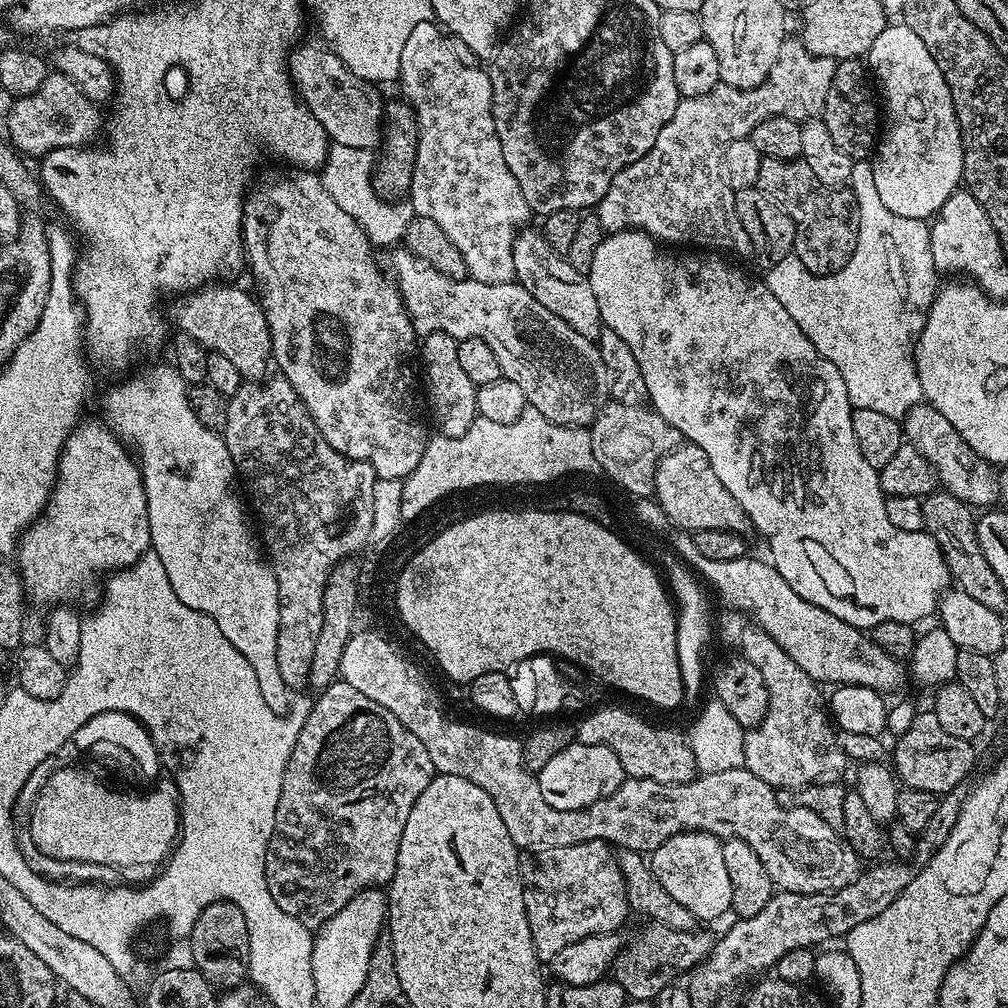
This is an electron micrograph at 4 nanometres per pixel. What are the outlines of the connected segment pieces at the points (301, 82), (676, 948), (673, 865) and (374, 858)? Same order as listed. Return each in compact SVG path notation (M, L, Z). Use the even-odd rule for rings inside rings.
M297 43L288 53L289 75L300 95L301 103L318 119L333 145L368 151L377 149L383 139L383 115L386 111L379 87L368 80L358 78L331 49L304 43Z
M655 922L645 923L640 937L632 945L625 947L612 963L610 972L616 981L627 990L632 1000L655 1001L686 970L700 964L710 954L714 940L701 930L683 932L670 930Z
M680 832L650 854L649 867L656 880L700 922L731 911L733 890L723 864L721 846L720 838L709 833Z
M342 679L317 696L320 697L313 702L308 717L300 724L290 762L282 774L274 830L264 863L266 886L274 902L309 930L321 928L365 888L387 885L396 875L398 846L402 830L406 830L406 818L410 818L418 794L437 775L426 746L374 698L366 698L366 694Z

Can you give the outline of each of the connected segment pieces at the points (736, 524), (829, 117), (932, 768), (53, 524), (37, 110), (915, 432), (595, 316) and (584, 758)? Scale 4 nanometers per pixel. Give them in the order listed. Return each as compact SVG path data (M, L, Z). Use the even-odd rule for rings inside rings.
M691 442L683 443L661 457L653 473L653 493L665 517L683 531L726 530L740 535L751 531L749 516L741 503L719 481L706 452Z
M863 59L841 60L837 63L834 79L830 81L830 91L826 94L822 119L826 130L830 130L830 138L834 138L834 143L838 145L838 150L845 152L854 162L867 160L873 155L882 128L882 108Z
M931 710L917 711L909 729L897 735L895 740L896 749L893 752L891 749L890 764L904 788L937 794L955 792L976 764L973 741L953 738L951 734L946 734L946 729L938 723L936 713Z
M81 422L73 428L72 433L68 435L64 443L64 449L62 450L60 461L56 467L56 484L52 487L50 502L44 507L44 511L41 512L36 521L28 525L28 527L20 533L18 547L14 556L15 559L20 559L18 571L21 580L24 581L24 595L31 603L33 600L36 604L64 606L69 602L74 602L70 600L76 600L83 594L84 587L95 578L96 572L111 574L120 571L121 568L129 568L141 554L151 549L150 518L146 510L146 490L144 489L142 478L140 477L139 463L134 459L133 453L129 451L125 445L121 444L119 440L113 437L111 428L105 426L103 423L100 424L87 424L87 422Z
M49 71L48 77L34 90L34 94L21 96L13 102L9 112L7 139L13 148L25 157L36 156L43 158L56 148L78 148L93 143L96 131L101 131L102 116L98 113L97 105L93 104L70 78L61 72Z
M927 402L915 404L904 415L902 427L905 441L913 444L918 454L922 454L934 466L936 479L943 491L954 494L954 498L970 506L977 509L980 507L980 510L987 509L999 501L1000 477L997 469L989 460L982 458L972 449L966 438L962 438L962 434L958 434L958 430L954 430L954 426L944 415L938 414L938 410L934 410L932 404Z
M521 230L516 234L514 242L514 270L516 280L529 292L529 294L550 314L558 314L566 326L578 330L584 336L591 337L599 333L602 325L600 311L598 310L598 298L594 298L594 290L590 290L590 282L585 273L576 272L570 262L558 255L546 242L546 238L539 231L528 232Z
M572 743L556 754L538 774L542 798L554 806L554 810L579 810L589 806L604 795L614 794L626 779L618 754L605 744Z

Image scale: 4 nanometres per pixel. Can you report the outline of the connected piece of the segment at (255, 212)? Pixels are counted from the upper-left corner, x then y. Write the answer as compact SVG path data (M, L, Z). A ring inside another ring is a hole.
M300 170L300 171L297 171L297 172L296 172L296 173L295 173L295 174L292 174L292 175L296 175L296 176L288 176L288 177L286 177L286 178L285 178L285 180L276 180L276 181L274 181L274 182L273 182L273 184L268 184L268 185L266 185L266 186L265 186L265 188L256 188L256 189L254 189L254 190L253 190L253 192L252 192L252 189L251 189L251 191L249 191L249 192L248 192L248 193L247 193L247 195L245 195L245 198L244 198L244 250L245 250L245 253L246 253L246 260L247 260L247 263L249 263L249 262L250 262L250 263L252 263L252 272L253 272L253 274L254 274L254 275L256 275L256 276L257 276L257 278L258 278L258 279L260 279L260 292L259 292L259 291L258 291L258 299L259 299L259 301L260 301L260 303L261 303L261 305L262 305L262 307L263 307L263 309L264 309L264 316L265 316L265 318L266 318L266 319L268 319L268 329L269 329L269 330L270 330L270 334L271 334L271 335L272 335L272 360L273 360L273 361L274 361L274 364L275 364L275 367L276 367L276 364L277 364L277 366L278 366L278 367L280 367L280 368L277 368L277 369L278 369L278 372L279 372L279 375L281 375L281 376L284 376L284 377L285 377L285 378L287 378L287 380L288 380L288 381L289 381L289 382L290 382L290 386L294 386L294 390L295 390L295 391L296 391L296 393L297 393L297 394L298 394L298 398L302 398L302 402L303 402L303 403L304 403L304 405L305 405L305 406L306 406L306 410L307 410L307 411L308 411L308 412L309 412L309 414L311 414L311 415L312 415L312 417L313 417L313 418L314 418L314 422L315 422L315 423L316 423L316 425L317 425L317 426L318 426L318 430L319 430L319 431L320 431L320 433L321 433L321 434L322 434L322 438L326 438L326 442L330 442L330 446L334 446L334 450L338 450L338 451L339 451L339 452L341 452L341 454L343 454L343 455L344 455L344 456L349 456L349 457L350 457L350 459L352 459L352 460L361 460L361 461L362 461L362 462L370 462L370 466L374 466L374 470L375 470L375 471L376 471L376 475L377 475L377 477L379 477L379 479L381 479L381 480L403 480L403 479L404 479L404 477L406 477L406 476L409 476L409 475L410 475L410 473L412 473L412 471L413 471L413 470L414 470L414 466L418 466L418 462L422 462L422 454L423 454L423 453L424 453L424 451L425 451L425 450L426 450L426 446L427 446L427 445L428 445L428 443L430 443L430 435L429 435L429 436L428 436L428 432L427 432L427 430L426 430L426 429L424 429L424 424L423 424L423 422L422 422L422 421L420 421L420 412L419 412L419 410L418 410L418 409L416 409L416 388L415 388L415 384L418 384L418 380L417 380L417 377L416 377L416 380L415 380L415 378L414 378L414 377L412 377L412 358L413 358L413 362L414 362L414 357L415 357L415 356L416 356L416 355L417 355L417 352L418 352L418 333L417 333L417 331L416 331L416 327L415 327L415 326L413 326L413 324L412 324L412 319L411 319L411 318L409 318L409 316L408 316L408 310L407 310L407 308L405 308L405 306L404 306L404 299L402 299L402 297L400 297L400 289L399 289L399 288L397 288L397 287L396 287L396 285L395 285L395 283L393 283L393 281L392 281L392 280L391 280L391 279L389 279L389 277L388 277L388 276L387 276L387 275L385 275L385 276L386 276L386 277L384 277L384 276L383 276L383 274L382 274L382 273L380 273L380 268L379 268L379 266L378 266L378 265L376 265L376 260L375 260L375 258L374 258L374 257L372 257L372 251L374 251L374 245L373 245L373 243L372 243L372 241L371 241L371 240L369 240L369 238L368 238L368 235L367 235L367 234L365 234L365 233L364 233L364 231L363 231L363 230L362 230L362 226L358 226L358 225L357 225L357 224L356 224L356 220L355 220L355 219L354 219L354 218L350 218L350 214L346 214L346 210L342 210L342 206L338 206L338 202L334 202L334 198L330 198L330 194L329 194L329 193L328 193L328 191L327 191L327 190L326 190L326 189L324 189L324 186L323 186L323 183L322 183L322 180L321 180L321 177L320 177L320 176L319 176L319 175L317 175L317 173L316 173L316 172L315 172L315 171L312 171L312 170Z

